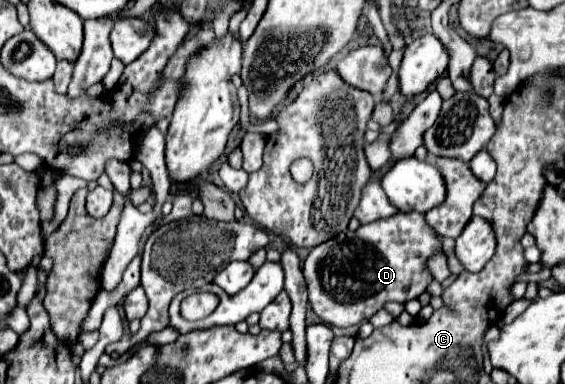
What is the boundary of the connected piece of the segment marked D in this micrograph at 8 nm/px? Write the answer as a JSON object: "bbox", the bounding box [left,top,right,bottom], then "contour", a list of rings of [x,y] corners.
{"bbox":[303,214,439,328],"contour":[[[397,214],[393,218],[377,220],[359,226],[355,232],[345,230],[329,242],[315,246],[303,264],[303,274],[309,290],[309,304],[313,312],[327,324],[337,328],[349,328],[369,320],[385,302],[401,302],[417,298],[431,282],[431,274],[425,270],[425,258],[439,246],[433,230],[425,228],[423,214]]]}

